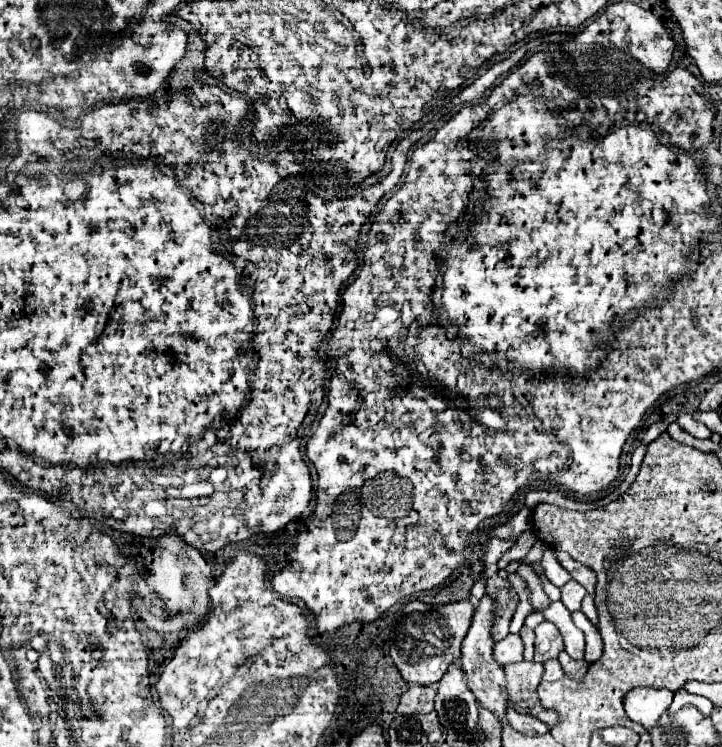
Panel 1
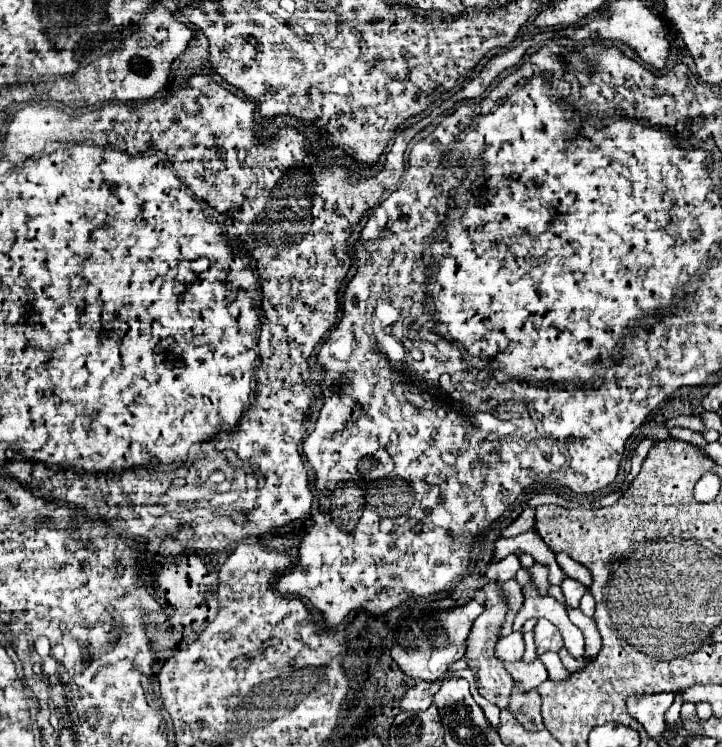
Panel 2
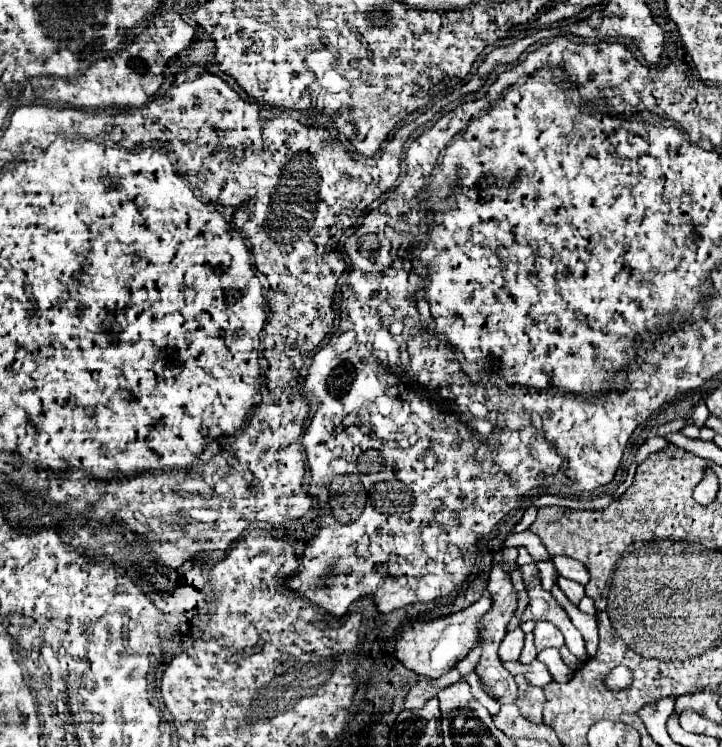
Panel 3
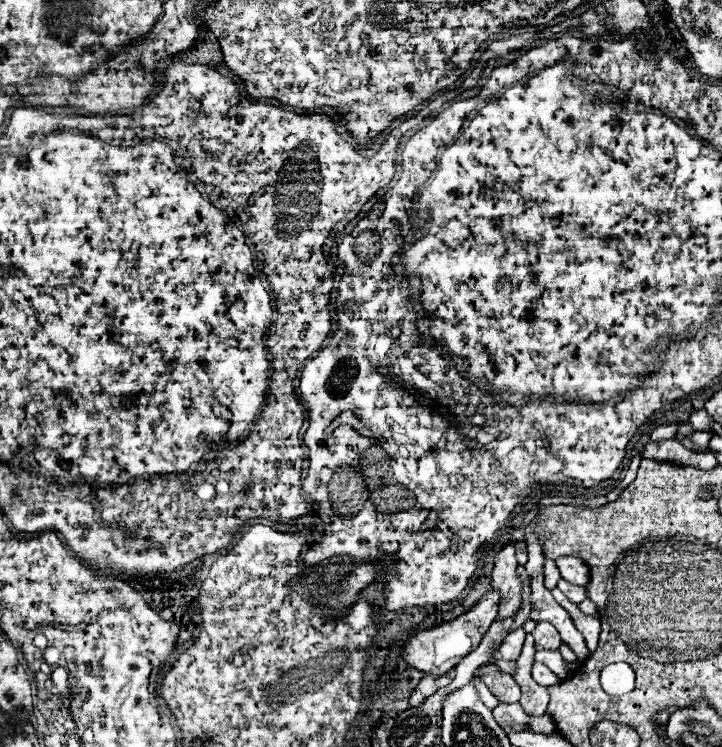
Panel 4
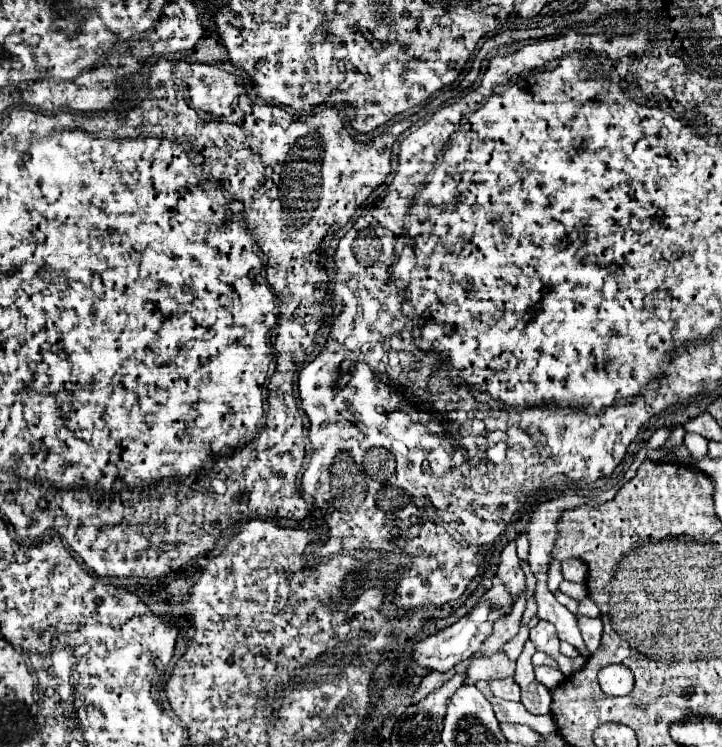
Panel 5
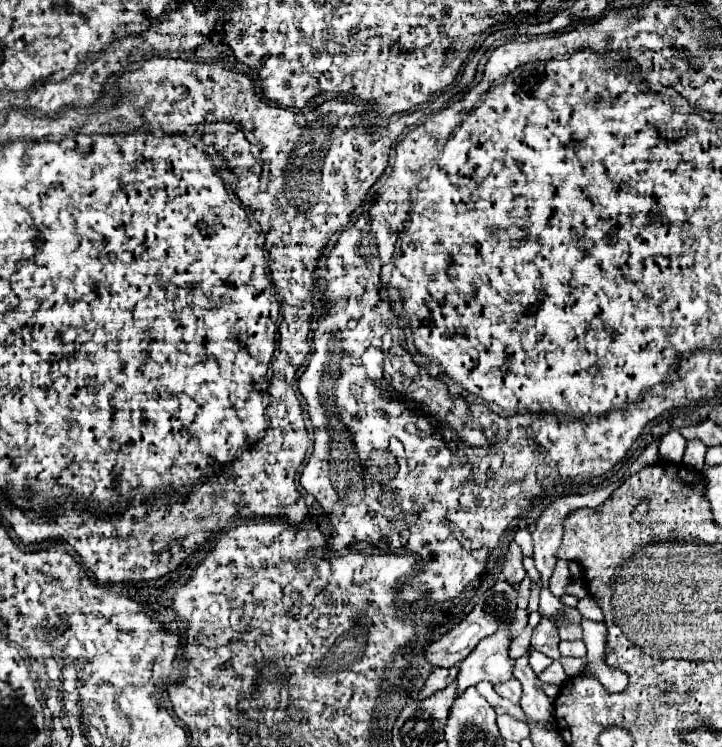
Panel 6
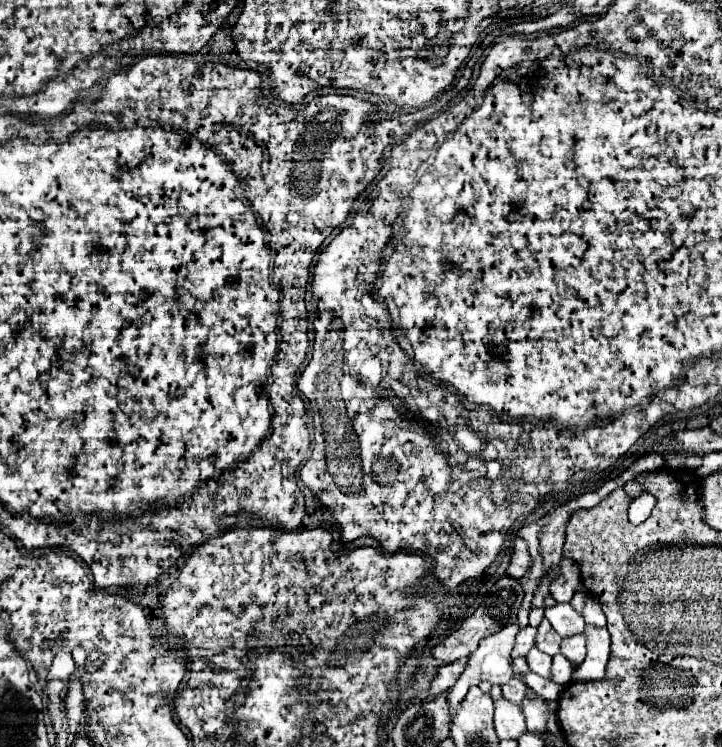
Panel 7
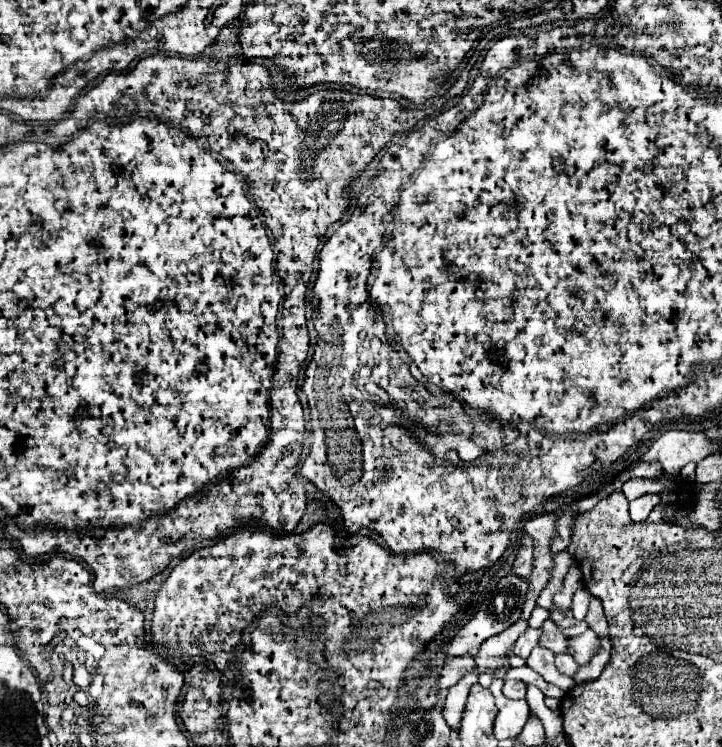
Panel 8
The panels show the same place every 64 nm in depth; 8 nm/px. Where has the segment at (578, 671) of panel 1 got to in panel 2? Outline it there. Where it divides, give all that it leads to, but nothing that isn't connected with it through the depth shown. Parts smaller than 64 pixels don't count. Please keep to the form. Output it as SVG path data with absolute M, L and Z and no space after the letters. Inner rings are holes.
M562 648L562 650L558 652L558 656L560 656L560 660L562 660L562 664L564 664L564 668L566 668L568 672L578 672L578 670L584 668L586 662L588 662L586 658L572 658L566 648Z

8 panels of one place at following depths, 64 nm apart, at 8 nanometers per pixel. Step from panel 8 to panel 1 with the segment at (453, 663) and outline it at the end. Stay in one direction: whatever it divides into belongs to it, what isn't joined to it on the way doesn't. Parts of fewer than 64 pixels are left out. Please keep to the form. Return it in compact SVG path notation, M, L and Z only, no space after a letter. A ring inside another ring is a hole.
M412 686L402 694L396 712L398 714L416 714L416 712L428 714L434 710L434 694L436 690L430 686L428 688Z

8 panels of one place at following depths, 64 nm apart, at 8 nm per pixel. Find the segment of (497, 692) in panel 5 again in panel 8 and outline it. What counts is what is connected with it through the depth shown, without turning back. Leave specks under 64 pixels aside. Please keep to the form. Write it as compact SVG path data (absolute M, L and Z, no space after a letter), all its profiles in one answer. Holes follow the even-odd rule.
M506 680L502 692L504 692L506 698L520 700L520 698L526 696L526 684L524 684L524 682L518 682L518 680Z

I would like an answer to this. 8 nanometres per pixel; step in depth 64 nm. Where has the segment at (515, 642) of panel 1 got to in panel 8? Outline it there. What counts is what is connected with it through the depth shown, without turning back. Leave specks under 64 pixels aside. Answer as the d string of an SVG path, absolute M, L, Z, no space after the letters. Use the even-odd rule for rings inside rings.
M528 628L528 630L526 630L524 634L520 634L520 638L516 640L516 644L514 644L514 654L526 660L526 658L530 656L532 648L538 646L538 638L540 638L540 630Z

